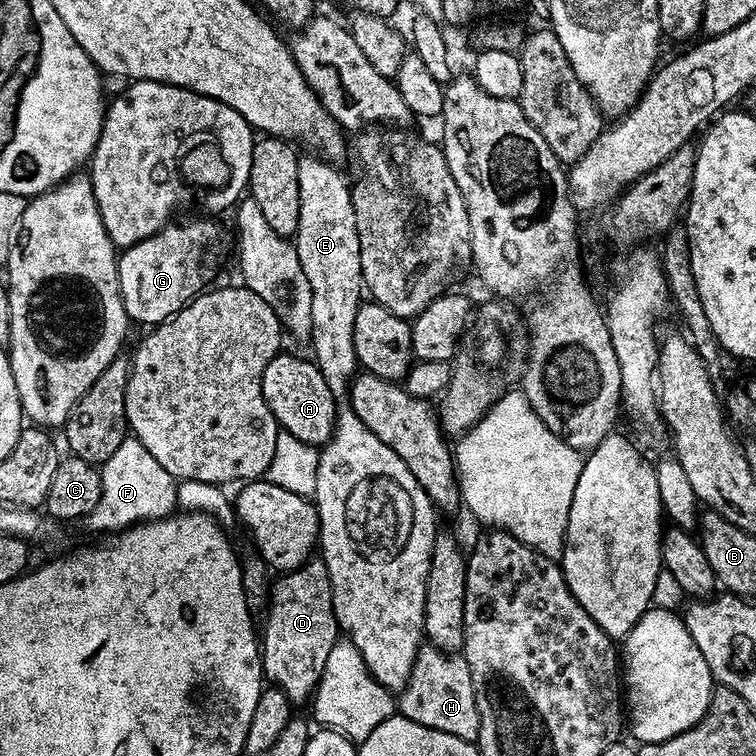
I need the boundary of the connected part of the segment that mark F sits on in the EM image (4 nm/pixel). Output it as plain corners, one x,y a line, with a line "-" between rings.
133,435
124,438
114,454
100,466
102,494
82,524
92,532
117,532
146,520
164,519
177,507
177,480

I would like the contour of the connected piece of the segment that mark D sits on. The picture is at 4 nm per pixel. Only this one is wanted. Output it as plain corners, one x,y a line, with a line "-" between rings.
320,558
308,560
293,572
283,573
279,579
277,584
275,581
271,585
268,607
263,617
265,620
264,632
262,628
262,672
267,679
268,676
272,679
269,681
275,687
284,691
292,705
300,706
303,700
311,701
319,689
320,679
330,658
330,650
334,650
338,639
338,625
332,605
332,583
328,577
328,567

